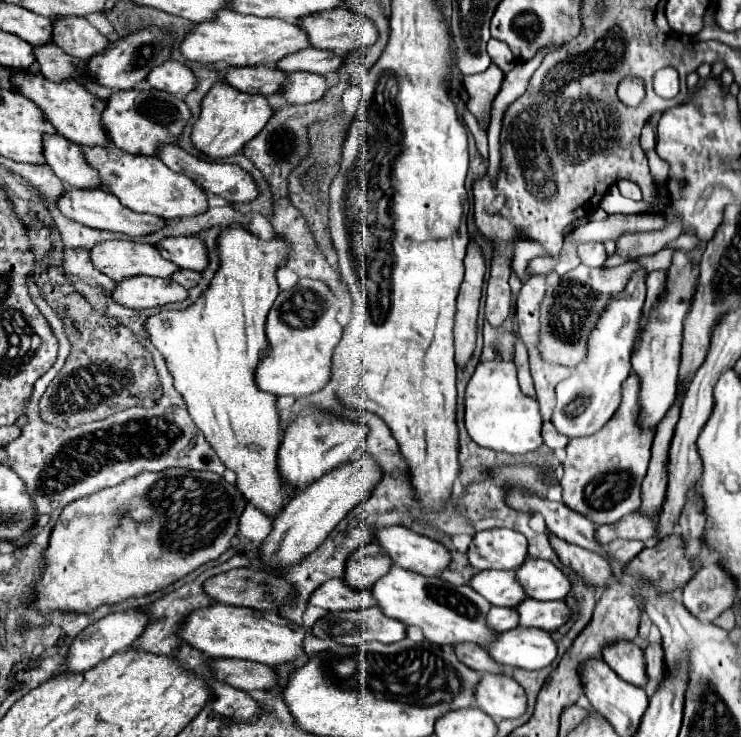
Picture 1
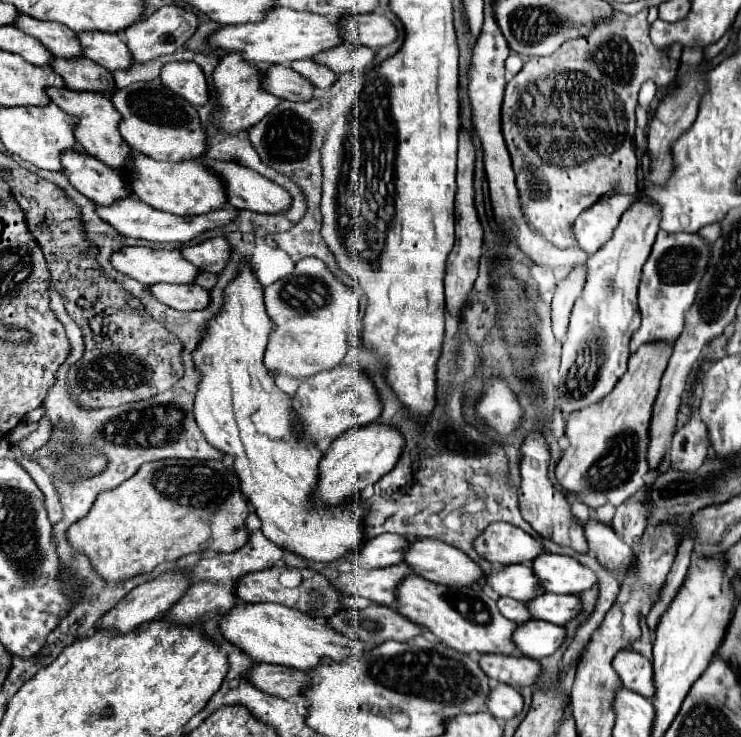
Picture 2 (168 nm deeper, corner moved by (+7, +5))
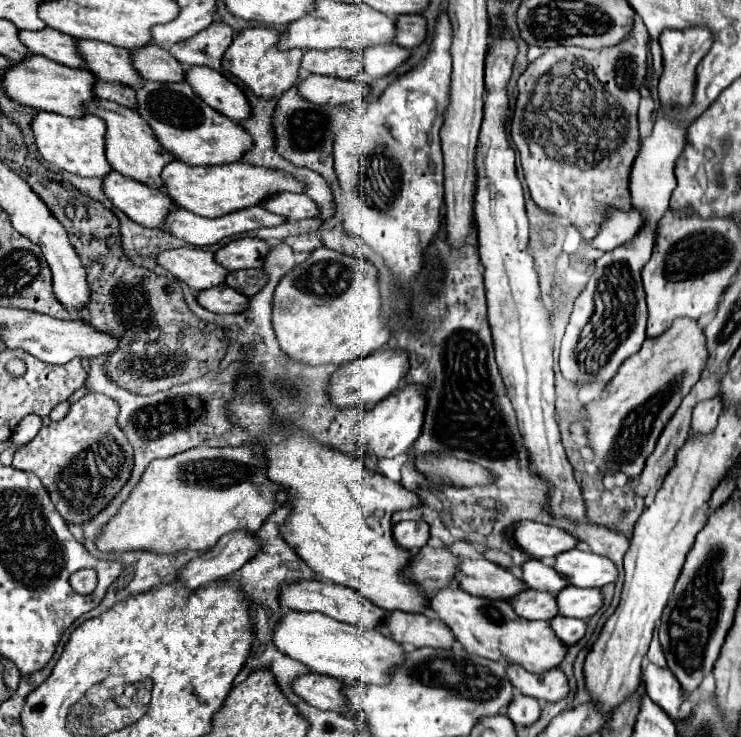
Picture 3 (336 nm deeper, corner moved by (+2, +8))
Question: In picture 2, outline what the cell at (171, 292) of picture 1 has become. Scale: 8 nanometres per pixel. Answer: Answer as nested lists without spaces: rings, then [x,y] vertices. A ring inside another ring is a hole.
[[[158,283],[158,285],[152,285],[150,291],[154,293],[156,299],[160,299],[162,303],[166,303],[178,311],[200,311],[200,309],[208,307],[208,303],[210,303],[210,293],[196,285]]]

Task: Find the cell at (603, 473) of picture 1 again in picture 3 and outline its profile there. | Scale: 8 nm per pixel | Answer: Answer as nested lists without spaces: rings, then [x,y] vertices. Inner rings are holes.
[[[677,318],[667,332],[663,332],[657,338],[647,338],[645,344],[641,346],[641,350],[637,354],[633,354],[631,358],[627,358],[625,364],[621,364],[617,376],[607,386],[605,398],[585,404],[585,412],[587,412],[587,420],[589,420],[587,438],[591,442],[591,450],[593,450],[593,466],[597,468],[599,476],[607,476],[607,474],[619,472],[623,468],[623,472],[629,476],[629,480],[633,480],[643,472],[645,460],[649,458],[649,454],[653,452],[653,448],[657,444],[657,436],[663,432],[665,424],[669,422],[669,418],[681,404],[681,398],[699,380],[701,368],[705,364],[705,354],[707,354],[705,334],[699,328],[699,324],[695,320]]]

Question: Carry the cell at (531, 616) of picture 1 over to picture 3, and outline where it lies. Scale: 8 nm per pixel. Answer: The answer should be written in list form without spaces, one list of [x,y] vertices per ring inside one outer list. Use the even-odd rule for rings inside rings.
[[[567,586],[565,590],[561,590],[561,594],[557,594],[557,608],[561,616],[569,616],[569,618],[583,618],[589,620],[603,604],[603,596],[601,590],[597,588],[573,588]]]

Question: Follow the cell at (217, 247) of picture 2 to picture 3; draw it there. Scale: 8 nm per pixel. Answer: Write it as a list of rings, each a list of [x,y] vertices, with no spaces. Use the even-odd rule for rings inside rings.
[[[239,238],[215,252],[215,262],[221,264],[227,270],[239,270],[239,268],[259,268],[263,264],[263,258],[269,252],[269,244],[259,238]]]

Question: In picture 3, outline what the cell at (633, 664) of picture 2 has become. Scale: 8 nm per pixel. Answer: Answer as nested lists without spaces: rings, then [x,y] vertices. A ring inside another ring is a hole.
[[[647,662],[643,666],[641,682],[643,682],[649,698],[657,706],[661,706],[671,718],[675,718],[675,720],[685,718],[681,714],[681,704],[683,704],[685,696],[681,696],[681,686],[677,684],[677,678],[667,668],[661,668],[653,662]]]

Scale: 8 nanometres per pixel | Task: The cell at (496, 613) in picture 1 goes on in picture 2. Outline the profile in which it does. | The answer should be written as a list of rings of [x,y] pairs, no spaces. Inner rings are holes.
[[[500,597],[498,599],[498,609],[500,613],[514,621],[514,623],[526,623],[528,619],[532,619],[532,615],[528,615],[528,611],[524,611],[524,603],[522,601],[514,601],[514,599],[508,599],[508,597]]]

